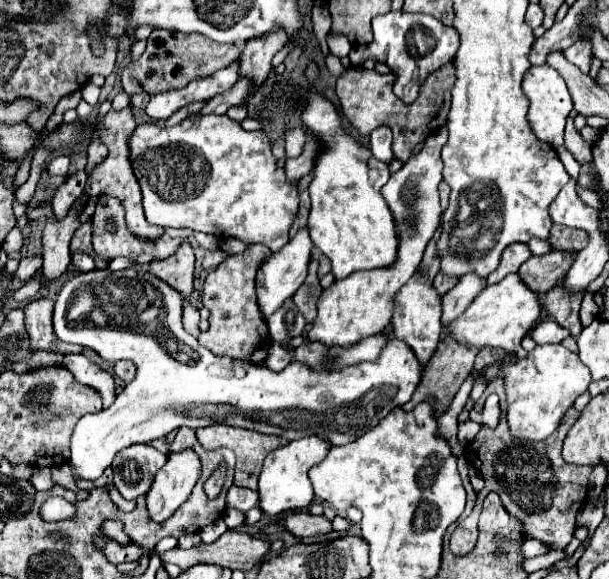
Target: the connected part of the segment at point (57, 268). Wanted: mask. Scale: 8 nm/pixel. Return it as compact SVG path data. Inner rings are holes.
M76 199L66 219L56 223L50 207L38 207L29 212L29 219L46 216L48 223L44 227L44 263L42 271L48 281L60 279L70 265L70 239L78 227L78 215L84 209L84 199Z

